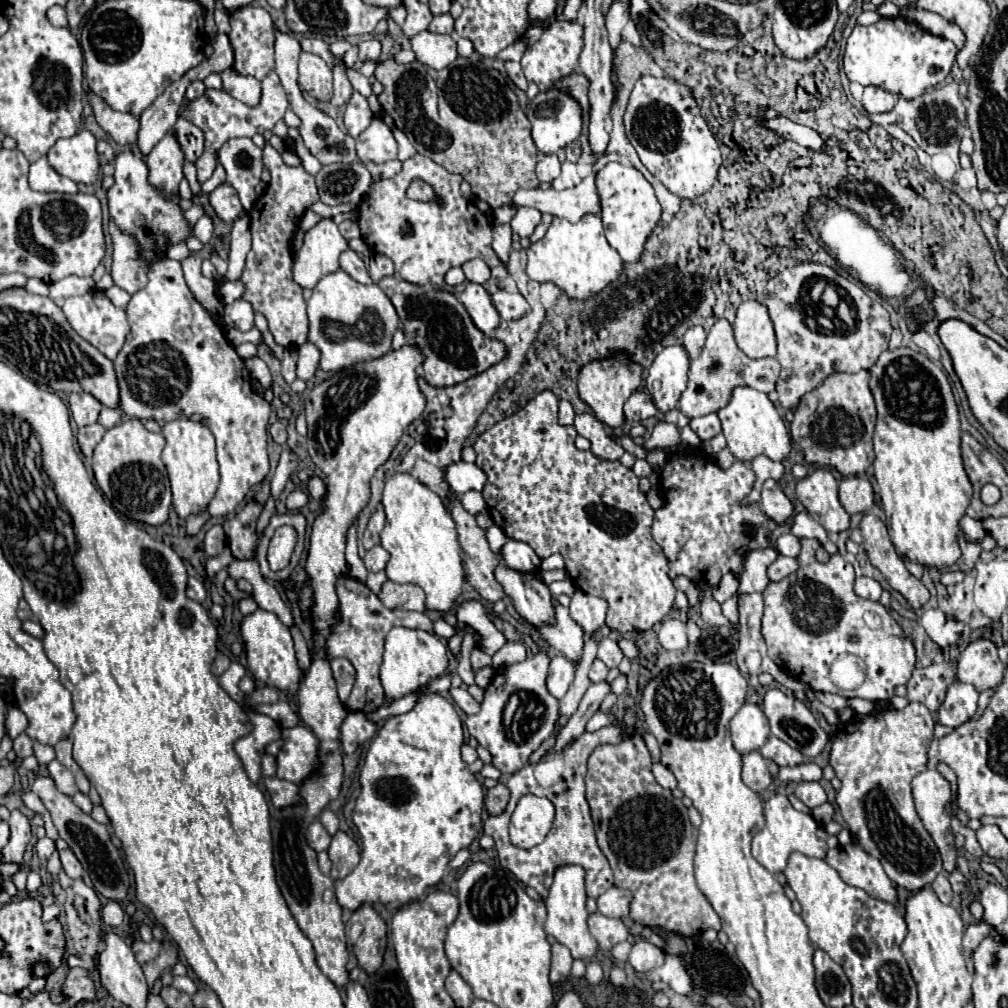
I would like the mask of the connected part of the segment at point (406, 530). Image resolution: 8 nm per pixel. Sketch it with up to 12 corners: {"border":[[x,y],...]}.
{"border":[[410,474],[384,486],[388,580],[448,612],[466,568],[442,498]]}

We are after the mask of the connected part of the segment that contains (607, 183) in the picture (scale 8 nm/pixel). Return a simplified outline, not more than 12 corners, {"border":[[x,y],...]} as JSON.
{"border":[[634,166],[596,174],[608,244],[638,262],[660,220],[652,186]]}

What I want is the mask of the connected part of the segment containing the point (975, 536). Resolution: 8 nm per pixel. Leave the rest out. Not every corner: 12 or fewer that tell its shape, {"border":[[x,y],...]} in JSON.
{"border":[[962,518],[960,528],[972,542],[980,542],[986,534],[980,520]]}

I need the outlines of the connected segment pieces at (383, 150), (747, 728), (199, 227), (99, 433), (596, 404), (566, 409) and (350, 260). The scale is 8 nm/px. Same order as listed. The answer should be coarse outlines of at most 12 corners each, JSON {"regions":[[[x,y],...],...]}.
{"regions":[[[374,118],[356,138],[362,162],[396,158],[392,130]],[[744,704],[730,720],[740,754],[760,750],[770,736],[760,704]],[[202,216],[193,234],[206,244],[213,236],[213,221]],[[100,424],[78,430],[78,444],[86,458],[92,456],[104,430]],[[614,358],[586,364],[580,398],[610,428],[626,420],[624,402],[642,382],[642,366]],[[566,400],[560,402],[560,424],[574,424],[572,404]],[[354,250],[342,252],[340,268],[360,284],[372,284]]]}

